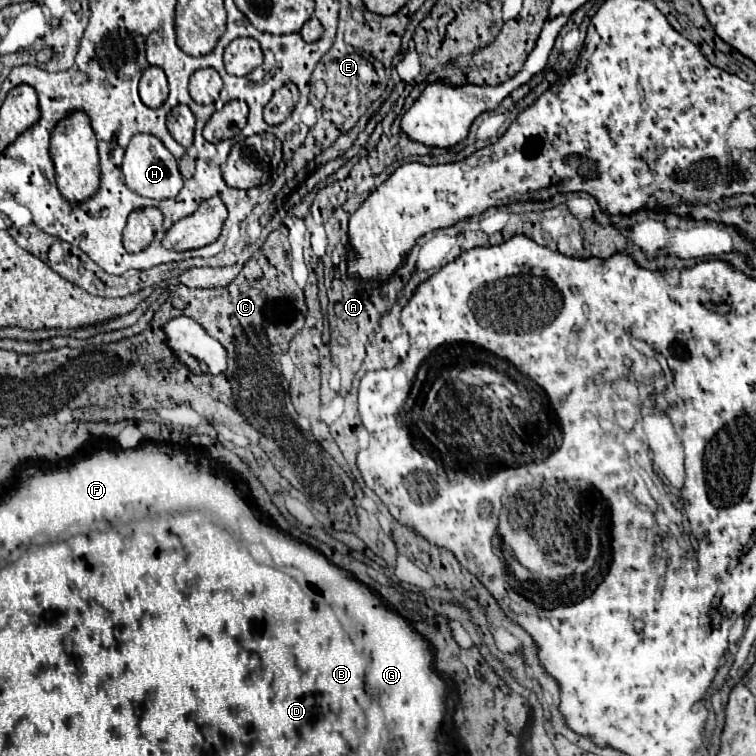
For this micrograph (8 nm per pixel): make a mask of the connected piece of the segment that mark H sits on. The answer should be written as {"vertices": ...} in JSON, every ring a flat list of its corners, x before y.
{"vertices":[[135,134,131,138,125,150,125,158,123,158,123,176,129,190,133,190,139,196,153,198,153,200,173,198,183,188,183,176,179,174,177,160,163,146,163,142,151,134]]}

